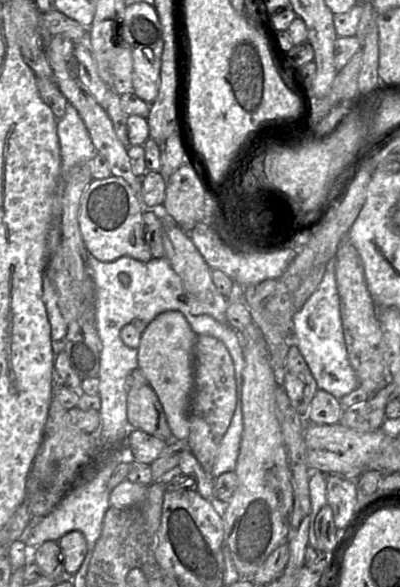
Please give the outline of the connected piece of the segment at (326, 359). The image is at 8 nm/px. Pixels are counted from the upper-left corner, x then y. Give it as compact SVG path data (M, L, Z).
M335 256L329 260L324 276L313 294L293 316L294 344L316 380L318 389L325 390L341 399L359 385L358 377L352 368L344 339L339 295L335 279Z

